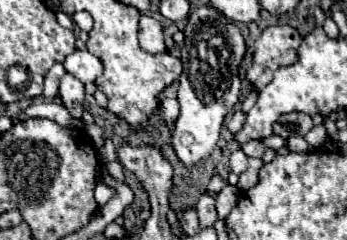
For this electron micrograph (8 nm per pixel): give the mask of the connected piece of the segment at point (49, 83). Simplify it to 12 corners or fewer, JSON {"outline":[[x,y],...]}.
{"outline":[[54,64],[44,78],[44,96],[58,96],[62,64]]}

